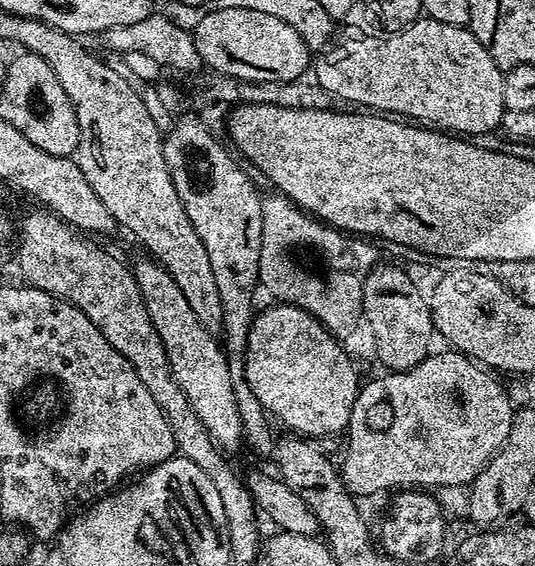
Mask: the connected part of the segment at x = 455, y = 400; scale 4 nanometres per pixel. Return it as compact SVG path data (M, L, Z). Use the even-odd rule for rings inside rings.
M451 348L445 354L429 353L409 370L388 372L385 378L361 389L346 427L348 455L342 466L342 481L349 491L372 494L384 486L400 488L464 488L496 455L512 427L514 409L504 390L485 367Z

